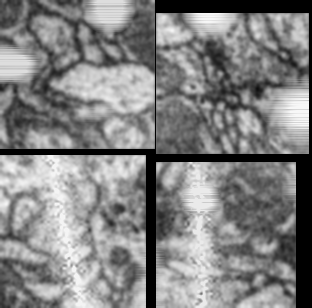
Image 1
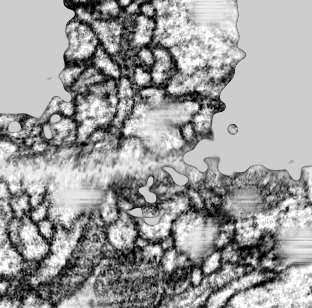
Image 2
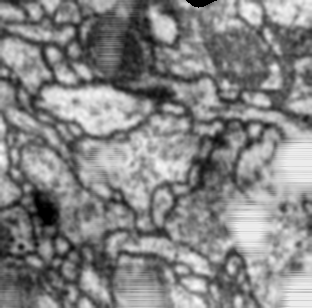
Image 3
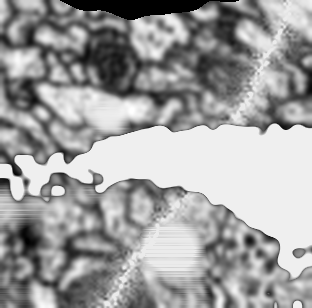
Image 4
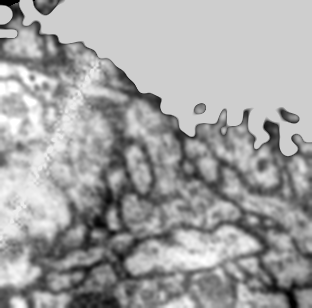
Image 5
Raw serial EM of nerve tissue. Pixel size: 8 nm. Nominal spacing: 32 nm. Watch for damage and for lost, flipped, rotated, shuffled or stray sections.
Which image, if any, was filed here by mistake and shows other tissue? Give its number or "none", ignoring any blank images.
2

